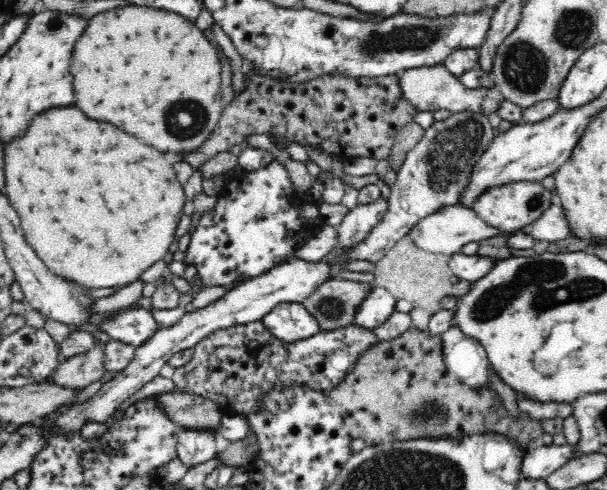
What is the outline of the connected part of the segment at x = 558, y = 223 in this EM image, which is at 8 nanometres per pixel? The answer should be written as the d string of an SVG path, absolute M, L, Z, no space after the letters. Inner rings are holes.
M554 201L543 216L539 216L535 220L535 224L529 224L521 228L521 232L530 235L535 240L534 242L541 242L541 240L549 240L549 242L557 242L557 240L565 240L571 236L571 228L567 224L565 218L565 209L560 202Z

